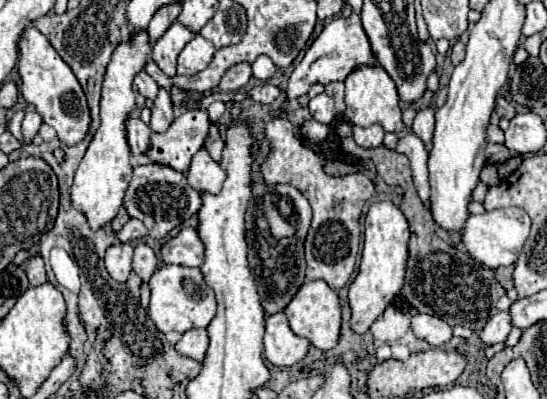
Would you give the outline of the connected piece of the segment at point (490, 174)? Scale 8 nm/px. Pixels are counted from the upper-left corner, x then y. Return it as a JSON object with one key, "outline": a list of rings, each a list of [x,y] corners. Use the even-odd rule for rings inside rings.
{"outline":[[[486,164],[486,166],[482,168],[480,180],[482,180],[488,188],[500,184],[500,180],[498,180],[498,168],[500,168],[500,164]]]}

